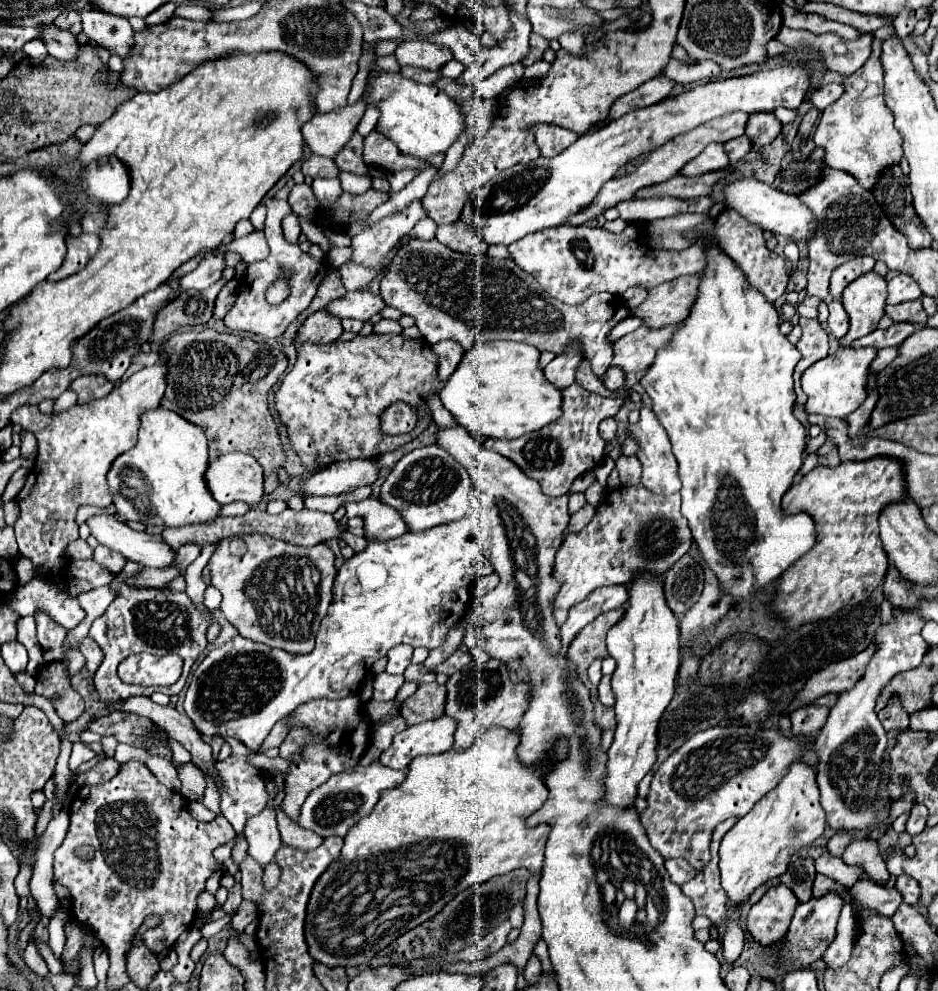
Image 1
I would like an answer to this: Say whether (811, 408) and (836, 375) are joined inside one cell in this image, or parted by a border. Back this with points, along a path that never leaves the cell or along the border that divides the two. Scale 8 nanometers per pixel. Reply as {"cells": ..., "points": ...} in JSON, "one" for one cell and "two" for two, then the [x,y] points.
{"cells":"one","points":[[826,395]]}

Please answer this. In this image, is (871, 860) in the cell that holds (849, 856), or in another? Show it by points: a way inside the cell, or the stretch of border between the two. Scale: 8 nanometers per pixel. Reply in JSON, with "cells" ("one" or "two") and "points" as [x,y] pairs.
{"cells":"one","points":[[860,857]]}

